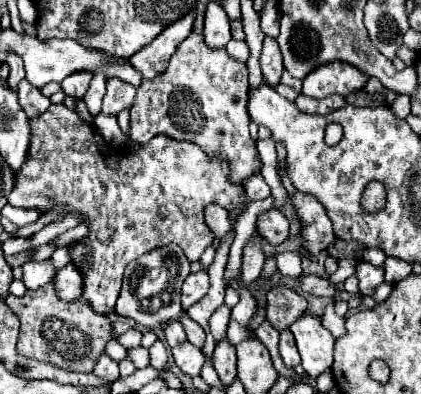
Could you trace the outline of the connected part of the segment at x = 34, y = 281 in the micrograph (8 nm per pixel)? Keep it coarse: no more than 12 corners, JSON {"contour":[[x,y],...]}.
{"contour":[[50,260],[26,262],[22,282],[26,290],[50,284],[56,268]]}

